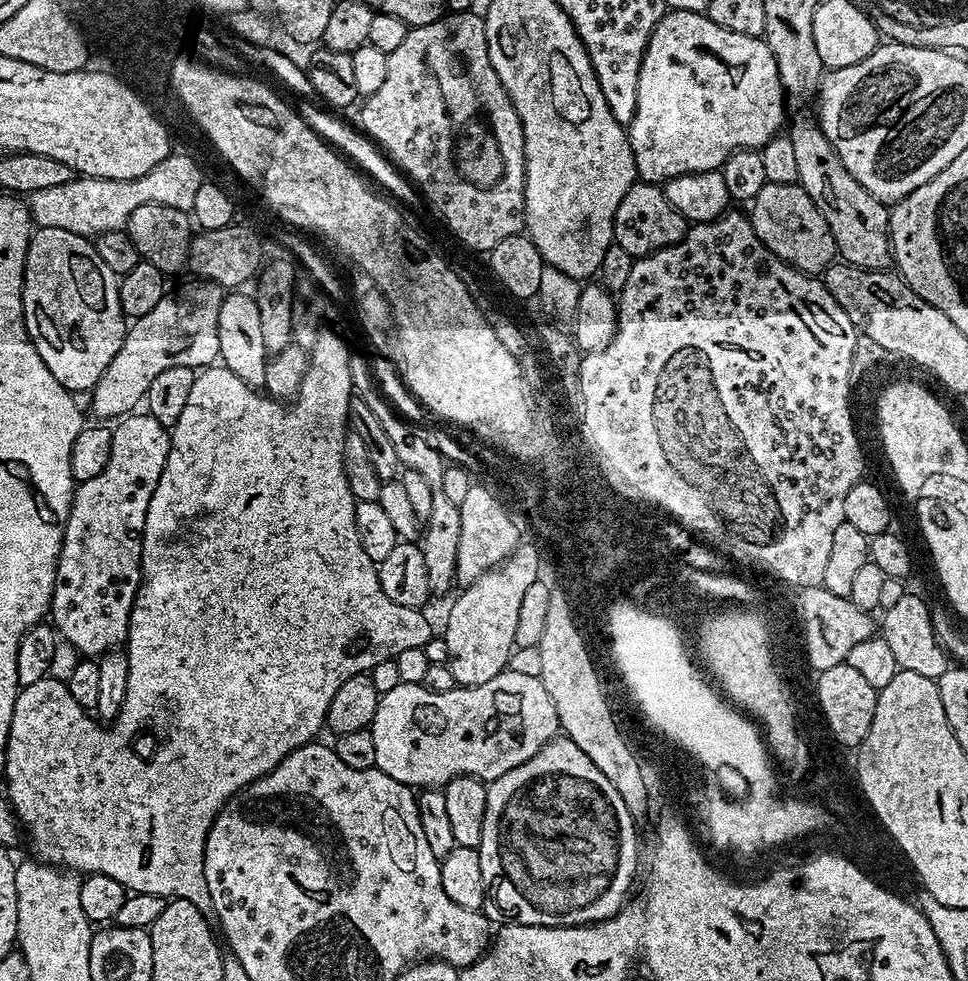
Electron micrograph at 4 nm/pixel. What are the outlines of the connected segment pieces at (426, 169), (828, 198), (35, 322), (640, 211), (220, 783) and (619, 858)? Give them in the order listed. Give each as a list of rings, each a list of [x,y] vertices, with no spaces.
[[[464,10],[464,12],[454,13],[453,16],[445,14],[439,20],[430,22],[426,26],[409,28],[406,39],[398,45],[398,50],[388,53],[386,78],[382,81],[382,87],[379,90],[374,90],[374,94],[363,97],[359,108],[361,124],[359,127],[391,157],[396,168],[419,189],[423,198],[425,196],[440,211],[440,216],[448,223],[449,230],[466,247],[473,248],[474,251],[481,252],[481,254],[487,254],[494,246],[498,246],[498,242],[502,242],[502,238],[521,235],[524,228],[524,135],[522,134],[522,122],[502,86],[498,74],[494,74],[494,66],[490,62],[488,43],[486,42],[484,17],[475,16],[471,10]]]
[[[800,112],[791,117],[790,135],[794,146],[794,162],[798,166],[798,183],[810,194],[814,206],[826,218],[826,226],[830,226],[830,234],[836,243],[839,259],[856,268],[884,270],[893,263],[892,242],[888,234],[889,209],[885,201],[874,198],[862,182],[858,182],[848,173],[846,166],[832,149],[828,139],[820,130],[817,117],[807,116]]]
[[[37,227],[28,239],[24,263],[24,321],[28,336],[34,342],[46,370],[62,382],[73,394],[87,393],[105,373],[122,346],[126,331],[126,317],[120,309],[120,280],[102,262],[95,243],[89,237],[79,236],[61,228]]]
[[[637,182],[630,186],[630,190],[626,190],[626,198],[618,202],[612,234],[617,249],[620,247],[631,258],[639,258],[678,243],[689,227],[689,221],[669,202],[661,185]]]
[[[320,464],[320,504],[312,504],[312,508],[316,508],[316,512],[312,512],[312,520],[146,520],[144,523],[144,541],[140,551],[140,575],[142,579],[140,588],[137,590],[134,598],[126,641],[128,654],[126,700],[122,702],[118,718],[114,718],[105,726],[89,709],[78,706],[78,702],[74,702],[74,698],[70,698],[70,690],[67,683],[57,682],[51,678],[45,678],[34,682],[30,686],[21,688],[16,695],[14,714],[10,718],[10,730],[8,731],[8,751],[2,757],[4,776],[8,779],[6,799],[12,805],[12,811],[16,813],[16,819],[21,829],[26,833],[26,836],[32,839],[31,855],[36,860],[41,864],[63,865],[63,867],[81,874],[101,872],[118,882],[122,882],[122,886],[127,888],[129,893],[141,892],[142,894],[154,894],[165,898],[188,900],[191,904],[201,906],[210,902],[210,890],[206,882],[206,874],[204,873],[204,847],[206,846],[206,838],[208,837],[210,826],[214,822],[214,818],[219,814],[220,809],[224,807],[224,803],[231,796],[235,796],[237,792],[244,791],[255,780],[260,780],[266,774],[273,772],[294,750],[298,750],[304,744],[313,743],[319,737],[316,735],[319,734],[320,728],[322,732],[322,729],[325,727],[328,711],[330,710],[330,702],[334,702],[334,694],[338,694],[338,690],[341,688],[342,682],[346,682],[346,678],[354,678],[355,676],[371,673],[372,668],[378,666],[378,662],[393,659],[398,654],[402,654],[402,650],[424,648],[434,637],[432,624],[423,616],[425,613],[421,609],[411,608],[410,606],[398,606],[398,602],[390,602],[390,598],[386,598],[386,593],[382,591],[382,586],[378,582],[378,574],[376,573],[378,566],[373,560],[366,558],[366,550],[362,550],[362,542],[358,542],[358,530],[354,530],[356,502],[355,498],[350,494],[350,486],[346,482],[344,464]]]
[[[552,739],[549,744],[542,746],[542,750],[538,750],[538,754],[534,754],[534,758],[530,758],[522,766],[514,766],[514,770],[506,770],[506,774],[502,774],[488,784],[486,814],[482,818],[482,842],[479,847],[482,882],[484,883],[484,907],[482,909],[484,915],[489,921],[496,923],[497,920],[497,925],[500,926],[510,923],[543,928],[549,927],[548,916],[553,916],[556,919],[553,921],[563,922],[568,926],[594,924],[597,920],[610,919],[624,907],[629,899],[628,891],[631,890],[632,879],[636,876],[636,863],[640,860],[640,844],[636,841],[636,824],[637,821],[630,814],[630,810],[626,810],[626,802],[622,802],[622,794],[618,794],[614,782],[610,782],[610,778],[606,778],[606,774],[602,774],[602,770],[598,770],[598,766],[594,766],[594,762],[590,762],[590,758],[582,754],[582,750],[578,750],[578,746],[574,746],[572,740]]]

